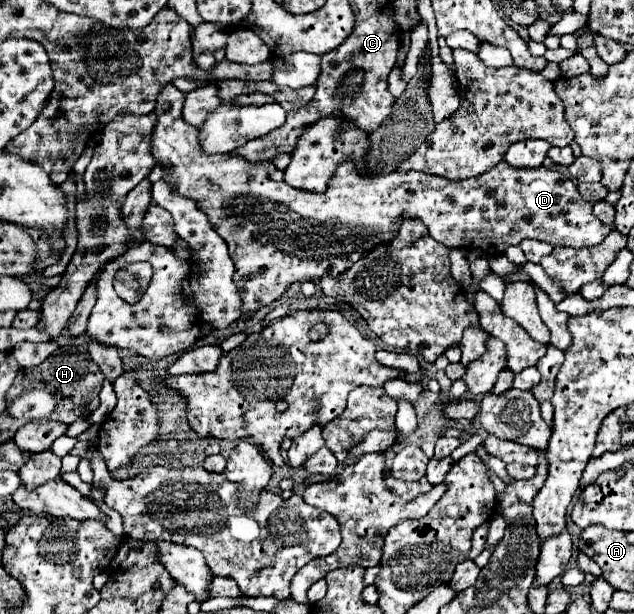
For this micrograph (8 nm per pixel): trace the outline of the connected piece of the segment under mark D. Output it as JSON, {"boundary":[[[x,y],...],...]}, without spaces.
{"boundary":[[[166,85],[156,99],[154,113],[158,115],[154,137],[152,137],[152,153],[166,169],[164,181],[178,189],[182,195],[194,199],[200,209],[208,215],[216,233],[228,243],[230,257],[234,259],[236,273],[234,283],[240,289],[244,313],[258,311],[262,305],[278,299],[284,289],[296,281],[310,281],[314,277],[322,277],[324,273],[338,275],[356,263],[366,251],[374,249],[380,243],[390,243],[396,235],[396,227],[404,217],[418,217],[430,231],[430,237],[446,247],[462,247],[472,249],[478,247],[488,255],[502,255],[508,245],[518,245],[522,239],[538,239],[562,247],[592,247],[598,245],[612,227],[604,227],[600,219],[592,213],[592,203],[584,201],[578,193],[572,179],[564,179],[558,171],[546,169],[544,165],[536,169],[516,169],[506,161],[488,169],[484,175],[450,181],[440,179],[438,175],[428,175],[420,171],[396,171],[386,177],[370,179],[362,177],[354,163],[348,159],[338,165],[334,177],[328,181],[324,193],[316,195],[312,191],[300,191],[290,187],[284,181],[284,171],[280,171],[272,161],[252,163],[240,155],[204,155],[200,147],[200,129],[188,127],[182,117],[184,93]]]}

